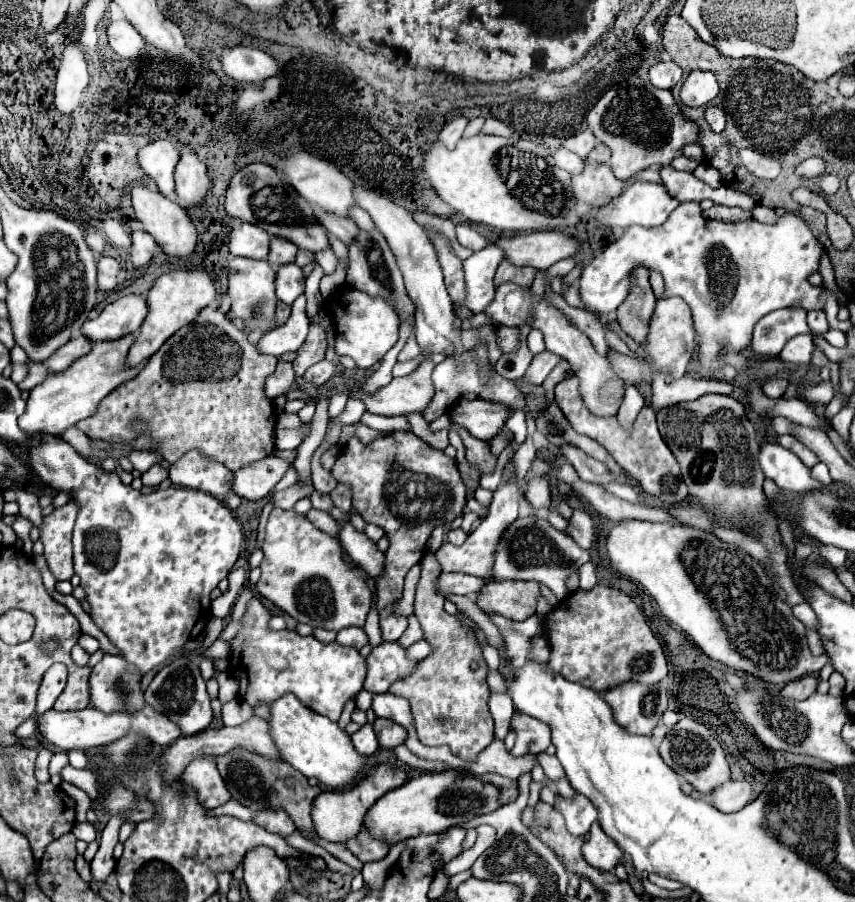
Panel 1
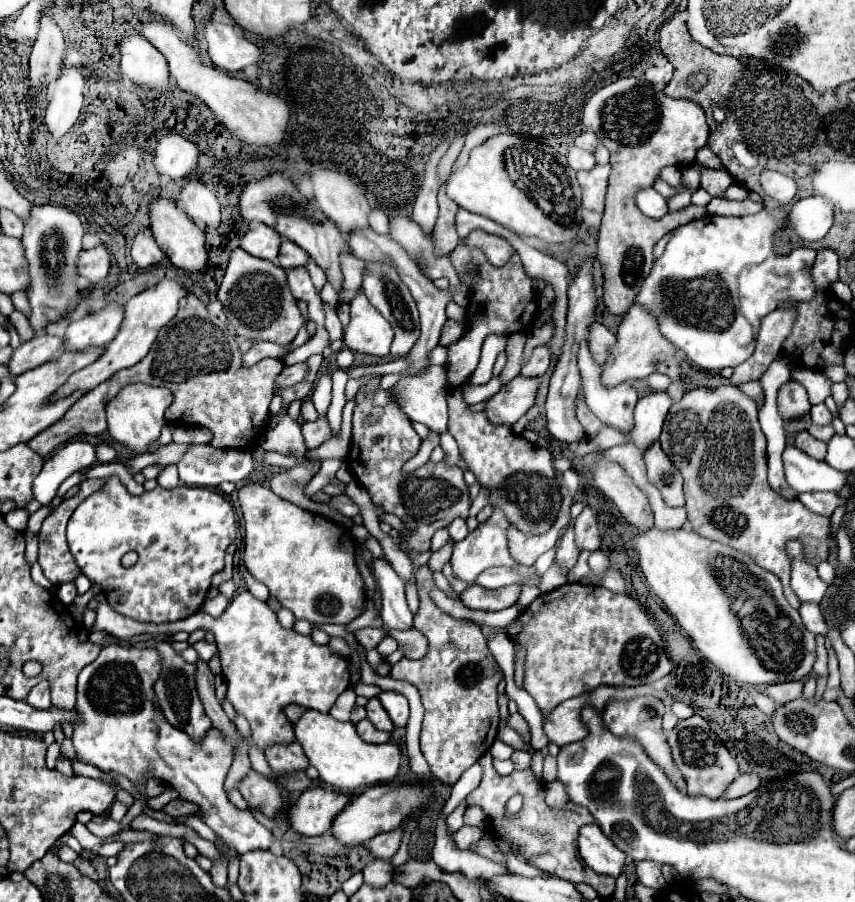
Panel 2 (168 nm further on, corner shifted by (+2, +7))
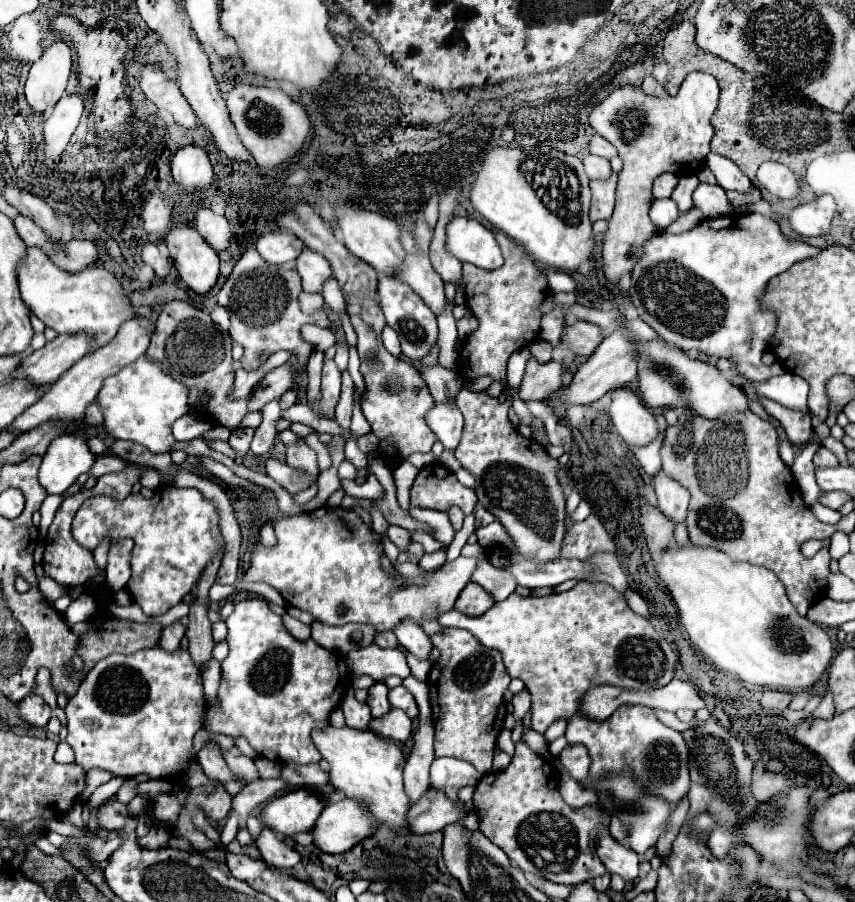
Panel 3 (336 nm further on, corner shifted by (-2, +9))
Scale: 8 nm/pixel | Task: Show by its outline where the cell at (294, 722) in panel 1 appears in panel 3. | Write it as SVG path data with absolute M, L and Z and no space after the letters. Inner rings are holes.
M326 725L322 729L316 729L312 731L312 741L316 749L322 753L322 757L328 761L330 783L336 789L344 791L346 797L362 799L378 823L388 825L394 831L406 827L406 811L410 807L402 783L406 755L402 755L402 749L394 741L376 737L370 731L352 729L348 725Z

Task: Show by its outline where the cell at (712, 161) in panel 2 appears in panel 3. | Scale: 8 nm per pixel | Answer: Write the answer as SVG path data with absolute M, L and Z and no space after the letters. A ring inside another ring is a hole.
M710 153L706 157L706 165L712 169L718 185L722 189L734 189L734 191L740 191L740 193L746 193L750 189L750 179L738 169L738 165L722 155L716 155L716 153Z

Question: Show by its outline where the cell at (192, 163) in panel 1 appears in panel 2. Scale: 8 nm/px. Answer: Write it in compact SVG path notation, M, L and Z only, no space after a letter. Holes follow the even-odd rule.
M196 179L186 181L180 193L180 205L196 225L200 227L220 225L220 203L204 183Z

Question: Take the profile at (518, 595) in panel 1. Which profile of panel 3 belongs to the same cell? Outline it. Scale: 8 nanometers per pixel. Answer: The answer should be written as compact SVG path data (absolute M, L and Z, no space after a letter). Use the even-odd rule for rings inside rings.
M468 583L468 587L464 587L464 591L460 593L460 599L456 601L456 609L466 611L466 615L482 615L494 603L494 597L484 587L480 587L478 583Z

